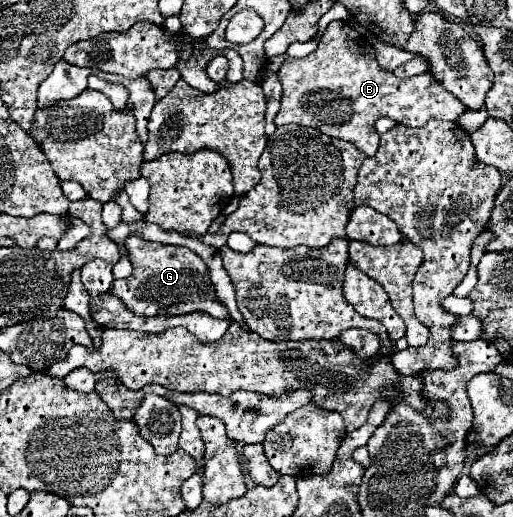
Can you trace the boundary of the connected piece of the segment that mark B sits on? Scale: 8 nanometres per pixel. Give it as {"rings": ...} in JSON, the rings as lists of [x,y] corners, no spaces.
{"rings":[[[331,22],[317,50],[305,58],[287,56],[277,76],[283,84],[281,108],[275,116],[277,126],[311,126],[355,144],[367,156],[377,152],[379,134],[375,120],[381,116],[389,116],[403,126],[425,126],[431,120],[455,122],[465,112],[465,106],[437,84],[431,74],[397,78],[393,72],[383,70],[375,60],[373,46],[357,36],[347,22]]]}

